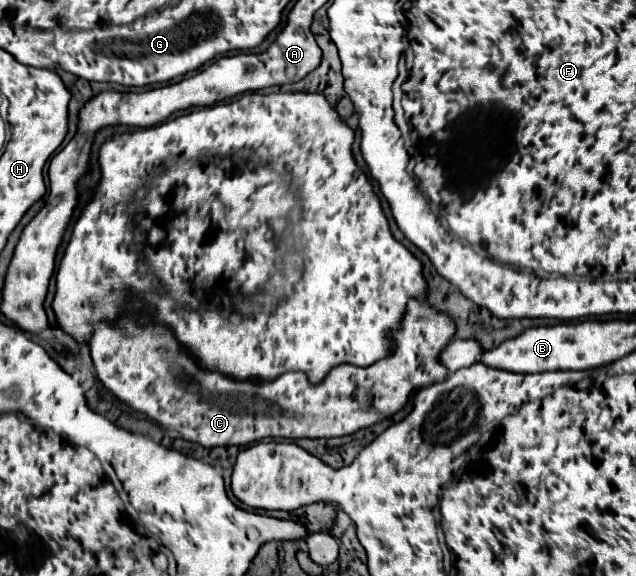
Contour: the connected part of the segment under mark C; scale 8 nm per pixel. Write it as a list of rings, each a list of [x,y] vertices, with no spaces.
[[[411,300],[407,304],[407,314],[403,318],[403,328],[395,332],[395,352],[385,360],[375,362],[373,366],[359,368],[351,364],[341,364],[333,368],[321,384],[311,384],[303,372],[285,372],[277,380],[267,384],[251,384],[241,380],[231,380],[227,376],[219,376],[213,372],[205,372],[197,368],[195,360],[187,350],[179,348],[177,340],[163,326],[151,324],[141,328],[137,324],[137,316],[125,314],[117,326],[99,324],[91,338],[91,358],[95,364],[97,380],[103,384],[107,392],[111,392],[119,402],[127,404],[135,412],[145,414],[149,420],[155,420],[161,428],[175,430],[183,440],[197,442],[205,448],[215,446],[231,446],[231,444],[251,444],[261,438],[335,438],[355,434],[361,428],[367,428],[379,420],[389,418],[399,412],[409,394],[435,384],[447,378],[447,368],[439,364],[439,352],[451,342],[455,334],[455,322],[447,316],[431,308],[427,302]]]

